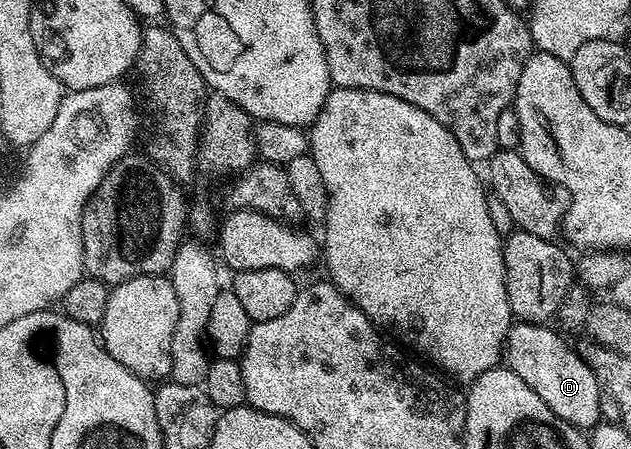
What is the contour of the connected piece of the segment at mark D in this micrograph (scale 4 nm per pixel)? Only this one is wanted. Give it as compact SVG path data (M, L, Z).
M513 322L506 340L506 365L516 371L518 377L522 377L522 381L526 381L526 385L530 385L530 389L534 389L534 393L562 417L562 421L572 427L591 429L601 422L598 409L600 383L579 350L550 328L538 323Z

